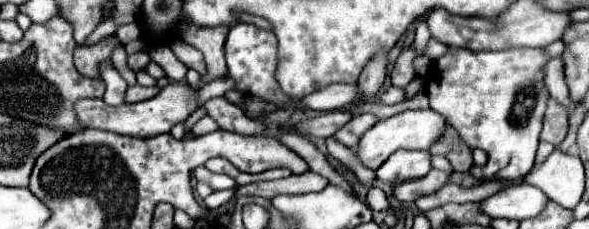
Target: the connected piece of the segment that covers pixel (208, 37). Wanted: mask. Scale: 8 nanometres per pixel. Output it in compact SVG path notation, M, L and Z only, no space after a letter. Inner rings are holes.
M190 24L182 28L180 38L186 44L198 48L206 58L208 74L202 78L204 82L226 76L226 62L224 62L226 34L228 34L228 28L190 28Z

